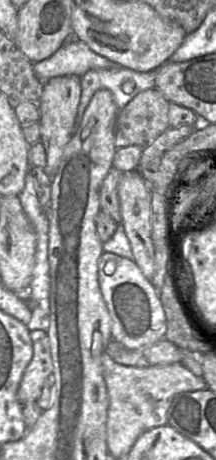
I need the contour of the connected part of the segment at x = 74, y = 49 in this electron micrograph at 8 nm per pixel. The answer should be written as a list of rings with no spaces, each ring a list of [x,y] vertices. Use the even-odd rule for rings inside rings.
[[[72,41],[64,43],[51,57],[41,62],[33,63],[33,70],[42,81],[53,77],[75,75],[80,77],[81,97],[77,109],[77,115],[73,125],[73,134],[79,126],[83,114],[93,96],[99,89],[107,89],[112,93],[113,100],[119,110],[123,109],[137,94],[155,87],[157,70],[148,72],[136,72],[120,67],[107,58],[93,52],[84,42]]]

